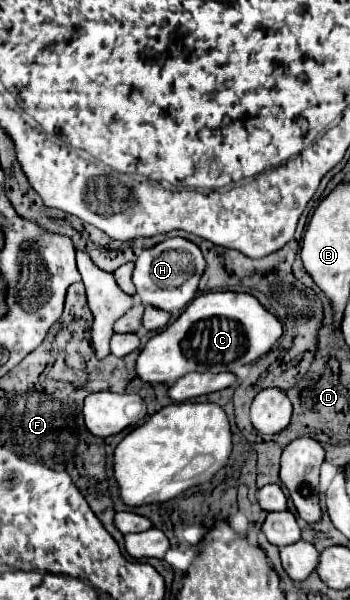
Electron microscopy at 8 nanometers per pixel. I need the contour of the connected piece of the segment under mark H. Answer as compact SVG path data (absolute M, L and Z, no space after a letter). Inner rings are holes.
M166 238L164 242L146 248L138 258L136 258L136 268L134 268L134 284L136 284L136 294L142 300L144 306L156 306L166 312L180 312L184 310L192 298L198 292L198 282L206 270L206 260L202 250L186 240L186 238Z

